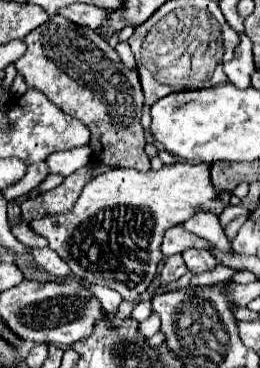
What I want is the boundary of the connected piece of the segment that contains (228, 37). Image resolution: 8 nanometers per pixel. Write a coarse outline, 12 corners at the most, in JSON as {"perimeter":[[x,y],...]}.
{"perimeter":[[226,23],[222,27],[222,45],[226,59],[232,59],[236,45],[240,43],[238,33]]}

